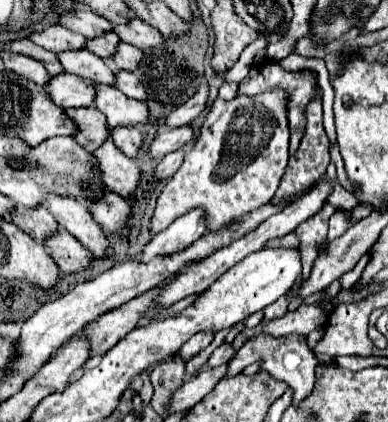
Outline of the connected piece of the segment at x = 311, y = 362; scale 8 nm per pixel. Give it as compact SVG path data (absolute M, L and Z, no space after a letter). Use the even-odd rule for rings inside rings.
M262 332L262 334L258 334L258 336L254 336L254 338L250 338L250 340L244 342L244 346L236 352L234 360L230 362L228 376L240 374L248 364L254 364L254 362L260 362L262 370L266 370L268 374L272 374L276 380L286 382L294 390L294 394L296 394L296 398L292 398L294 406L298 406L300 402L304 402L308 398L308 394L312 392L314 380L316 380L314 372L316 372L316 366L320 364L318 358L316 358L316 354L308 348L306 338L302 334L290 334L290 336L274 338L272 334L266 334L266 332ZM288 354L290 354L290 360L286 360Z

